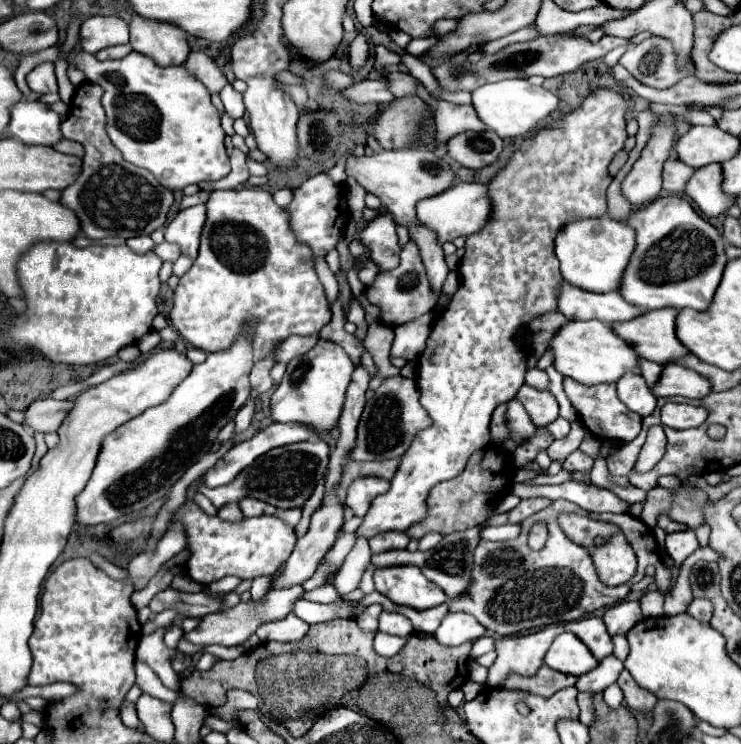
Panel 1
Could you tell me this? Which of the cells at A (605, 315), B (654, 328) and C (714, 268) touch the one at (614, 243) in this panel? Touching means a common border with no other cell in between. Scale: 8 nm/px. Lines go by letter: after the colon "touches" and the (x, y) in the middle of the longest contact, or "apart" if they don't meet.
A: touches (588, 290)
B: apart
C: touches (632, 252)

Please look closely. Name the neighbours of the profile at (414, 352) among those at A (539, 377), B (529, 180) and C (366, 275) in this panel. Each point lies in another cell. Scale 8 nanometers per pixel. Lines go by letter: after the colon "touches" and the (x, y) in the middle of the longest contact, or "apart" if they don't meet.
A: apart
B: touches (427, 337)
C: apart

